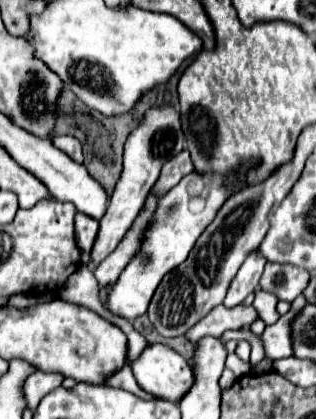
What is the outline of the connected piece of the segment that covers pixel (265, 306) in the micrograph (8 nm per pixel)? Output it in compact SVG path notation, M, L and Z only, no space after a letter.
M258 290L258 292L256 292L256 298L254 298L254 302L252 302L252 306L256 308L258 316L260 316L266 324L274 324L274 322L280 318L278 312L276 312L276 302L278 302L278 298L270 296L270 292Z

